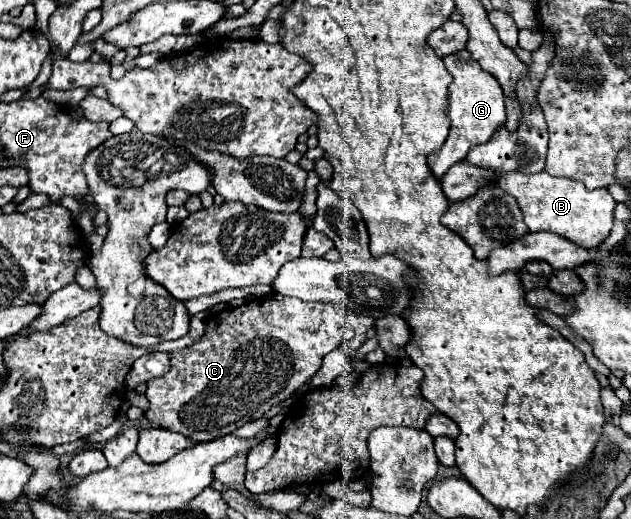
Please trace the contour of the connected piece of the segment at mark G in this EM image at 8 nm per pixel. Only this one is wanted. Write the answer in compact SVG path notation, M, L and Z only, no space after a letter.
M462 50L462 52L450 54L444 58L444 64L454 78L450 84L448 106L446 106L446 114L448 114L452 126L450 126L450 134L448 134L444 146L438 150L438 154L434 152L428 156L428 166L436 178L442 178L452 164L466 158L466 154L470 152L472 146L486 144L490 140L490 136L506 124L502 88L498 86L494 76L484 72L478 66L478 62L474 62L474 58L470 58L470 52Z

